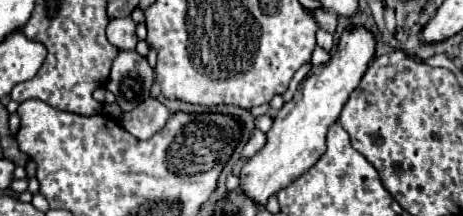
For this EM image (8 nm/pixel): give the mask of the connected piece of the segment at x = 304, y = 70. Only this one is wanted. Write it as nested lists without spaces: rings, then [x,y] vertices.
[[[307,62],[307,64],[303,64],[297,72],[295,72],[295,76],[291,78],[291,84],[289,84],[289,88],[287,88],[287,92],[283,94],[283,98],[285,100],[291,100],[291,96],[295,94],[295,90],[297,90],[297,86],[299,86],[299,82],[309,74],[309,70],[311,70],[311,62]]]

